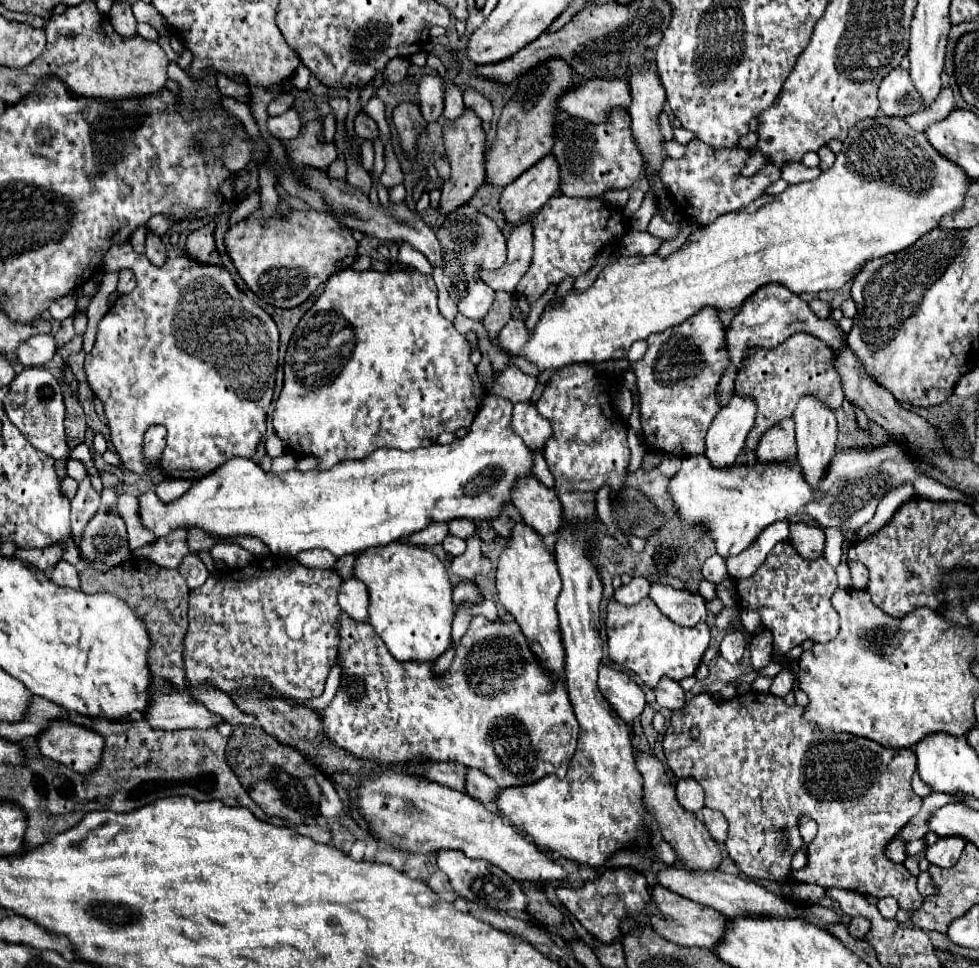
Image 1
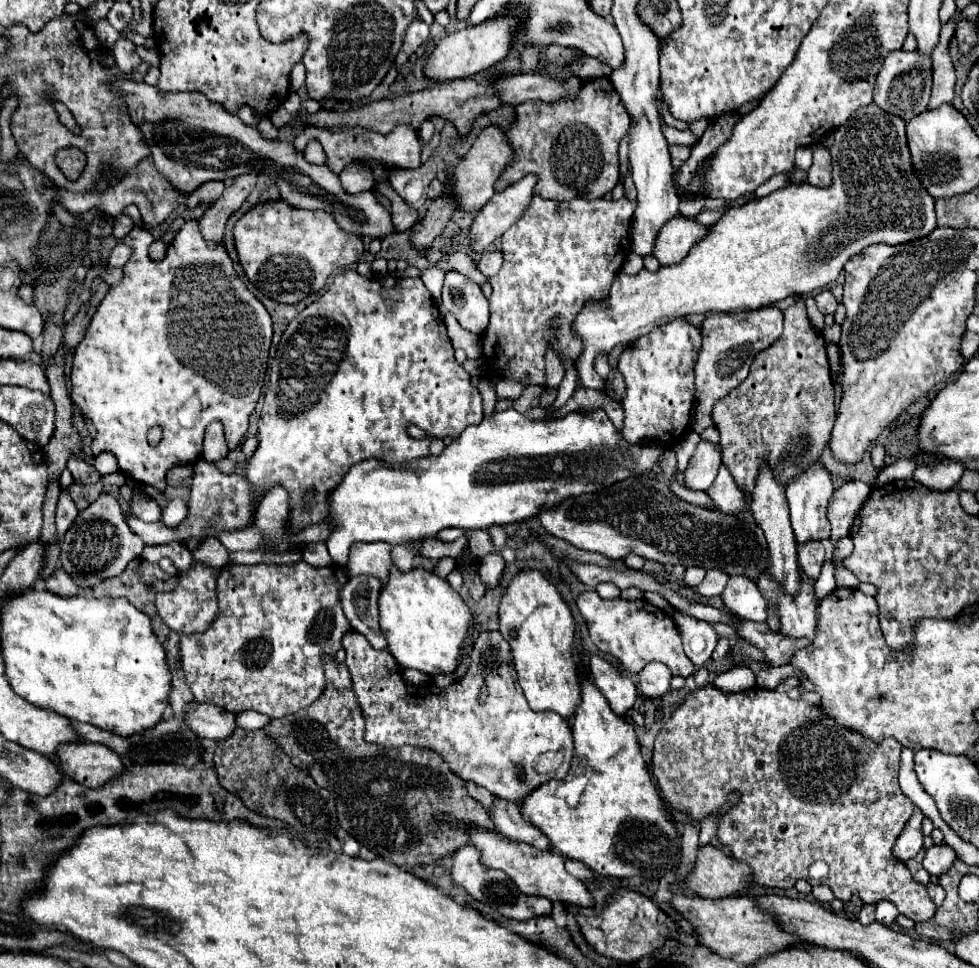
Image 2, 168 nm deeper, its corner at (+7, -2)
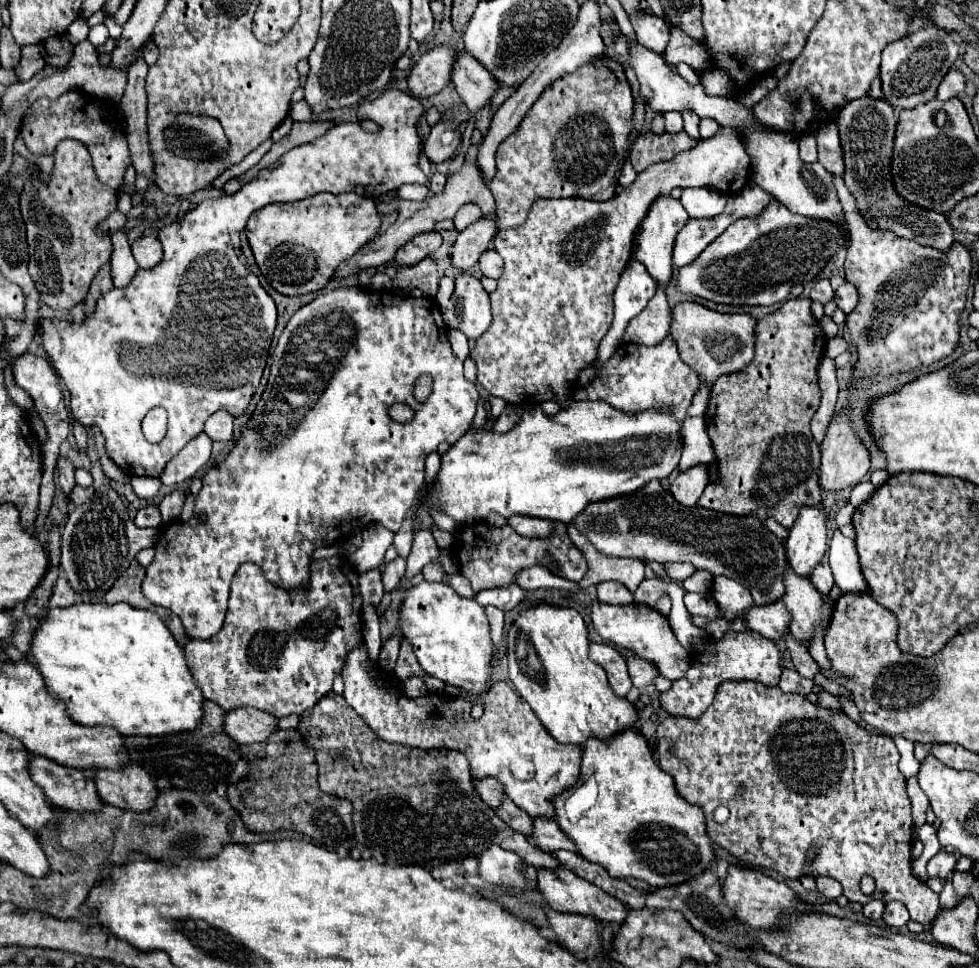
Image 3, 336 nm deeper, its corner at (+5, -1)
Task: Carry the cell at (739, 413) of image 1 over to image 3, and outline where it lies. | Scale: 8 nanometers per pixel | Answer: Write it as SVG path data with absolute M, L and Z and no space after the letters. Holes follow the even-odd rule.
M698 465L684 473L678 473L678 477L670 483L668 491L680 505L694 507L698 503L702 491L706 489L706 485L708 485L708 467Z

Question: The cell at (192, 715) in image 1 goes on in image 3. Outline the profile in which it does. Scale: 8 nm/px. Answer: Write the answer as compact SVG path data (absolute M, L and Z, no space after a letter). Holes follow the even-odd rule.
M242 707L226 713L224 729L236 743L262 743L278 731L278 719L266 711Z

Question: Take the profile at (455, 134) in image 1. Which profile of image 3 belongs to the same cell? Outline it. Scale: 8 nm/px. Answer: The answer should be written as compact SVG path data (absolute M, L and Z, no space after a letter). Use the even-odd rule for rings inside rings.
M436 231L416 235L414 239L410 239L404 247L400 247L400 249L396 251L394 261L396 261L398 265L402 265L402 267L416 265L416 263L420 263L426 255L434 253L440 245L442 245L442 237L440 237L440 233L436 233Z

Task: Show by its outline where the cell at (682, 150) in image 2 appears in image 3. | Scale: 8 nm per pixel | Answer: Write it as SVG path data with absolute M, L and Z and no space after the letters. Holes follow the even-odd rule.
M648 129L636 137L636 141L630 149L630 163L636 169L636 173L640 173L654 161L672 159L680 151L686 151L692 147L694 147L694 139L688 137L684 131L676 133L676 135L668 135L668 133L654 135Z

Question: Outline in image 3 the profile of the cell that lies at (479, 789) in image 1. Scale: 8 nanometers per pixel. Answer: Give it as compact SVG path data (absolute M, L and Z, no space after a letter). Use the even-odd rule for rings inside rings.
M534 819L534 835L532 839L536 841L536 845L542 851L558 851L558 849L568 849L568 851L576 851L572 839L568 839L568 835L562 833L562 829L558 827L558 823L554 819Z

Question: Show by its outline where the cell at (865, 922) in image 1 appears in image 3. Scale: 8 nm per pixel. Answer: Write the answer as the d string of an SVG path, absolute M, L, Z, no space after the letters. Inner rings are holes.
M870 901L870 903L866 903L866 905L864 905L862 913L864 913L868 919L878 921L878 919L882 919L882 913L884 913L884 903L882 903L882 901Z

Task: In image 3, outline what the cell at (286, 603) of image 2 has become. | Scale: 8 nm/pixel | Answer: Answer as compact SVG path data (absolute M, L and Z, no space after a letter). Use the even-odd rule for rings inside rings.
M334 555L314 561L310 589L300 591L284 591L274 587L272 583L266 583L266 577L258 565L244 563L232 581L228 613L220 633L206 641L190 639L184 651L204 697L218 703L224 711L256 707L270 711L274 717L286 717L292 713L300 715L302 711L314 707L322 695L332 691L334 677L342 673L346 655L362 643L358 629L360 615L362 599L358 599L358 571L348 557Z

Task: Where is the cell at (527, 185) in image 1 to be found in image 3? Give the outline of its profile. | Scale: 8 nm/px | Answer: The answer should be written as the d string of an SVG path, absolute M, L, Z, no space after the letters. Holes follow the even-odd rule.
M478 219L464 231L460 231L454 249L452 249L452 267L460 271L468 271L472 265L478 263L480 255L486 251L486 245L494 239L498 233L498 225L494 219Z

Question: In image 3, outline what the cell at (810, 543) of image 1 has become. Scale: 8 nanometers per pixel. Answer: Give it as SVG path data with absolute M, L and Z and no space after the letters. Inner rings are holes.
M820 563L820 565L814 569L810 581L812 581L812 585L814 585L822 595L828 595L830 589L832 589L832 585L834 585L834 579L832 579L832 571L830 571L830 567L828 567L826 563Z

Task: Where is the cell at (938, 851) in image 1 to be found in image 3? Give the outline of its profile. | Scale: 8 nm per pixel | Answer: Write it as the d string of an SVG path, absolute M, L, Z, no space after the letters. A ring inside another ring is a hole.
M940 849L930 861L928 861L928 875L930 877L940 877L946 879L950 877L950 873L954 871L956 865L956 857L952 853L946 853L944 849Z

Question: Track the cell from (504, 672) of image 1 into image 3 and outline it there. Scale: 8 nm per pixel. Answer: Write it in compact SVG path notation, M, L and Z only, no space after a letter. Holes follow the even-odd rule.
M364 645L356 647L348 655L346 667L342 671L342 679L346 685L344 699L362 719L366 719L366 723L372 727L372 731L380 739L384 739L388 743L402 743L402 745L418 747L418 749L442 749L442 747L446 747L446 749L462 751L470 759L470 769L472 769L474 779L496 777L504 785L506 795L520 809L524 809L530 817L554 817L554 797L576 785L576 781L580 777L580 765L582 765L582 749L578 745L560 745L542 727L542 723L538 721L538 717L534 715L530 705L514 689L510 689L506 683L500 681L500 683L494 683L490 687L490 701L486 703L486 711L480 719L474 719L470 715L470 709L472 709L470 699L444 697L444 695L426 695L422 699L410 699L402 693L400 683L396 679L390 679L390 681L384 679L384 689L382 689L382 687L378 687L376 681L370 679L368 671L370 671L370 667L368 667L366 647Z

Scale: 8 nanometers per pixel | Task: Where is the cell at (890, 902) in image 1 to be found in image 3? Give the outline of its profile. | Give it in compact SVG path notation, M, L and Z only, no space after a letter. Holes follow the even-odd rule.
M890 901L890 903L886 903L884 921L886 921L886 925L890 925L890 927L904 927L904 925L910 921L910 915L908 915L908 909L904 907L904 903L900 903L900 901Z

